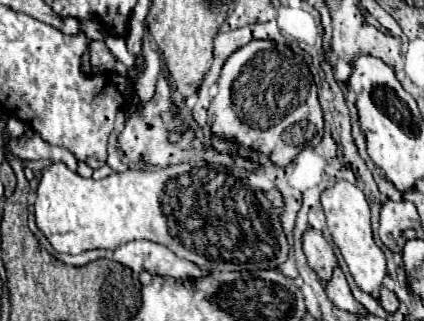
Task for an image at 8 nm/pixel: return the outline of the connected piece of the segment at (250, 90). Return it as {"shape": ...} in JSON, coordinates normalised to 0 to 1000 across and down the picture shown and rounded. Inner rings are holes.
{"shape":[[[592,125],[531,193],[517,243],[517,287],[493,330],[493,393],[507,417],[564,442],[620,480],[634,480],[653,517],[677,517],[719,455],[743,455],[762,424],[762,349],[748,305],[748,268],[710,174],[700,199],[682,143],[653,143],[644,125]]]}

